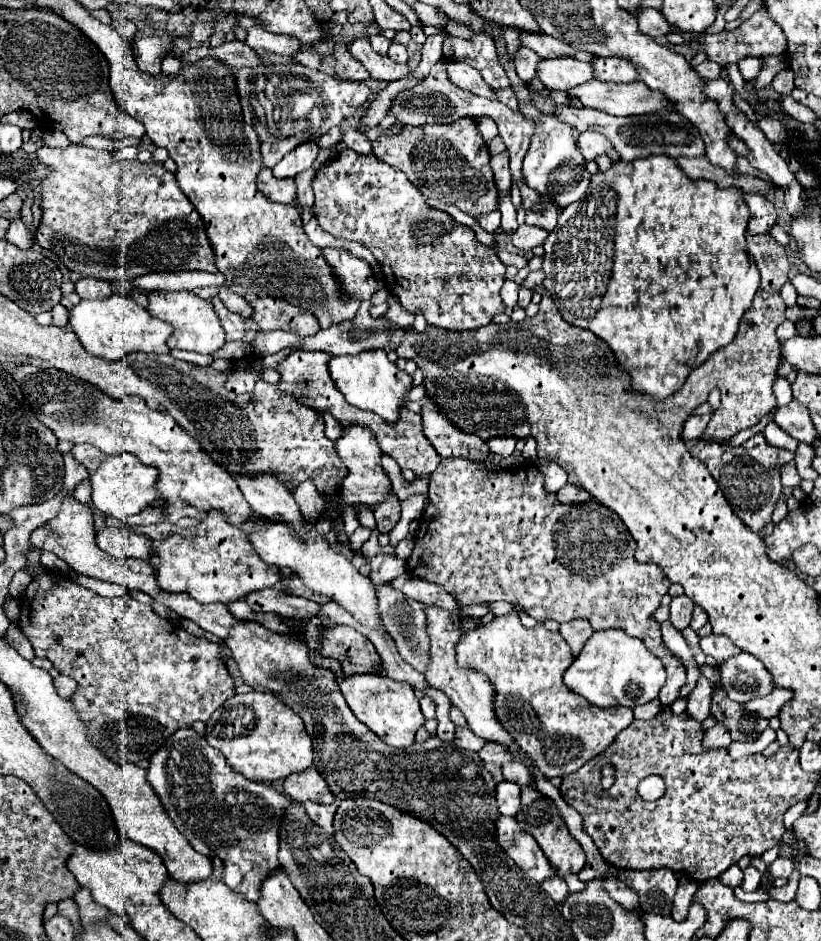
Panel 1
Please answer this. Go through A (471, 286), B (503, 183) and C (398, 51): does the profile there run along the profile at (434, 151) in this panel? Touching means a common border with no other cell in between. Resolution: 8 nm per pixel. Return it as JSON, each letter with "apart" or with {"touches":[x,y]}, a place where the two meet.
{"A":{"touches":[403,174]},"B":{"touches":[494,177]},"C":"apart"}

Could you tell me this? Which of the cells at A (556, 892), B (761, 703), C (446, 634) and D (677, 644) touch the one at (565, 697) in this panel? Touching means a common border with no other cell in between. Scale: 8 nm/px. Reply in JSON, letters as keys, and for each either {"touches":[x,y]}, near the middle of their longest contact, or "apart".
{"A":"apart","B":"apart","C":{"touches":[494,702]},"D":"apart"}

